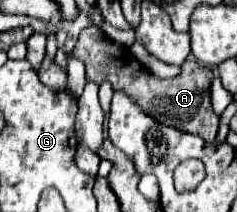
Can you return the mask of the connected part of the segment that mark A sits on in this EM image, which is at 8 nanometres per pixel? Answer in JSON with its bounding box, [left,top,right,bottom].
[67,27,219,141]

